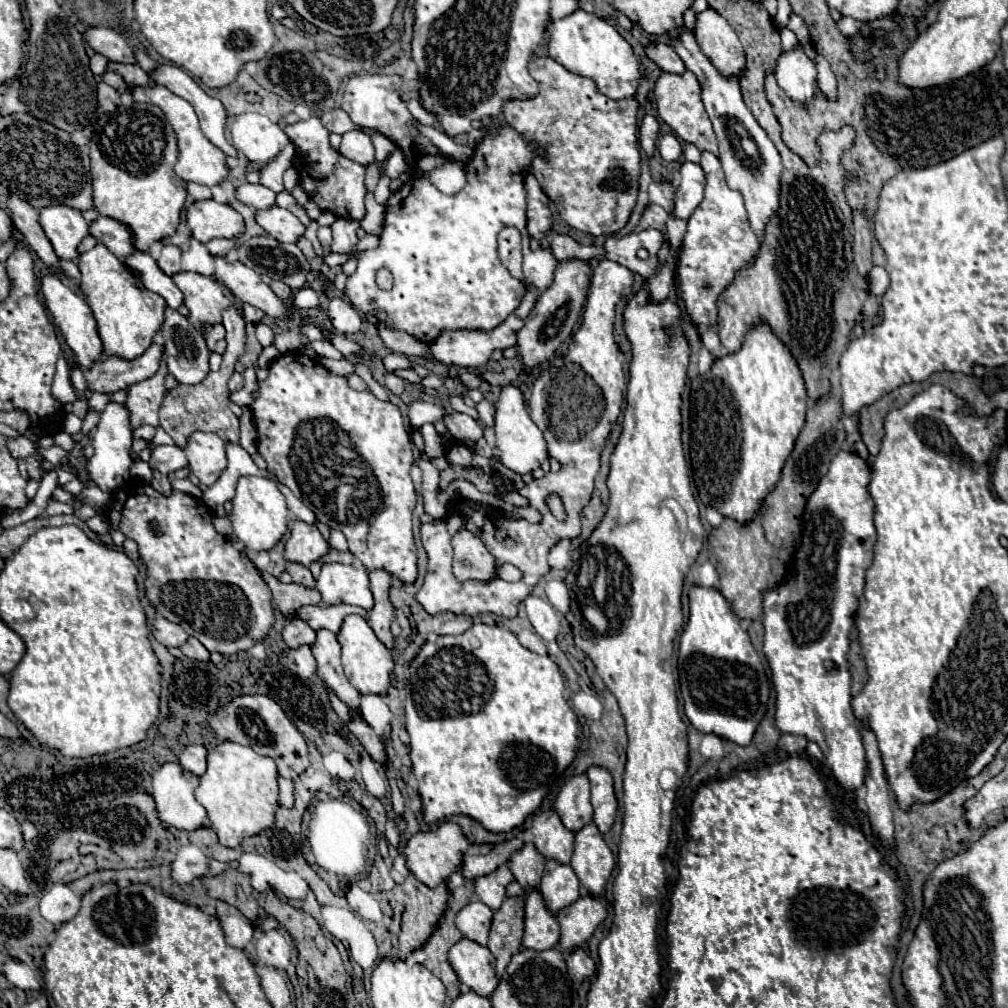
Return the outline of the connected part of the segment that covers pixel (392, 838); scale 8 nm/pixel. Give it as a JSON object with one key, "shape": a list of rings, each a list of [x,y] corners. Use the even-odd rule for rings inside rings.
{"shape":[[[388,819],[385,825],[385,836],[390,844],[398,845],[400,842],[400,834],[398,832],[396,821]]]}

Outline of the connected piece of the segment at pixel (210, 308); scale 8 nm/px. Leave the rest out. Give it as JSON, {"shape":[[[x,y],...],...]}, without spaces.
{"shape":[[[177,272],[171,276],[177,288],[185,296],[185,306],[189,308],[189,322],[201,332],[205,332],[205,324],[219,324],[221,314],[233,306],[231,298],[225,290],[213,282],[211,278],[197,272]]]}

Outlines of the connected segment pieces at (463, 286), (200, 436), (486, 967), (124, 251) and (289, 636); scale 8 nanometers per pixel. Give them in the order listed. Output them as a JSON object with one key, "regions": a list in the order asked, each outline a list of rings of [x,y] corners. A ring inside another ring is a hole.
{"regions":[[[[471,122],[473,128],[483,132],[483,138],[473,150],[473,156],[465,162],[467,184],[457,196],[445,196],[433,188],[427,174],[413,174],[399,190],[391,194],[385,204],[385,224],[381,232],[381,244],[375,250],[363,252],[357,260],[357,270],[347,278],[347,296],[351,304],[367,316],[367,320],[375,322],[369,312],[373,308],[387,310],[391,314],[391,324],[407,334],[423,342],[431,342],[441,330],[447,328],[479,328],[491,330],[499,326],[517,306],[523,296],[525,286],[511,276],[511,272],[501,264],[497,254],[497,236],[505,226],[515,226],[523,238],[523,274],[529,284],[533,284],[539,292],[547,288],[553,280],[553,272],[557,268],[557,260],[551,256],[551,250],[531,250],[529,234],[525,232],[525,174],[529,172],[533,158],[545,154],[545,150],[523,138],[509,124],[495,128],[495,132],[487,132],[483,122]],[[379,268],[387,268],[393,274],[393,288],[389,292],[381,290],[375,284],[375,272]]],[[[195,430],[187,438],[183,452],[189,460],[191,474],[195,474],[205,486],[211,486],[227,466],[225,442],[213,432]]],[[[461,938],[449,950],[449,960],[459,980],[481,996],[489,996],[497,988],[499,978],[495,972],[495,958],[487,946]]],[[[99,216],[97,220],[93,220],[89,224],[89,234],[93,238],[97,238],[97,242],[105,244],[117,258],[123,258],[123,256],[135,252],[135,248],[131,244],[131,232],[127,232],[127,228],[123,228],[123,224],[119,224],[117,220],[111,220],[107,216]]],[[[299,618],[287,620],[281,634],[283,634],[285,644],[291,648],[297,648],[299,644],[313,644],[313,640],[315,640],[315,632]]]]}

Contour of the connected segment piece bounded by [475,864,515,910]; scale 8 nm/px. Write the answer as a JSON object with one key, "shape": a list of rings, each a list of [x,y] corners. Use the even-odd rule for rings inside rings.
{"shape":[[[507,864],[499,866],[495,872],[475,880],[475,892],[477,892],[477,898],[481,902],[485,902],[491,910],[497,910],[505,898],[505,888],[509,882],[513,882],[515,876],[513,872],[509,870]]]}

